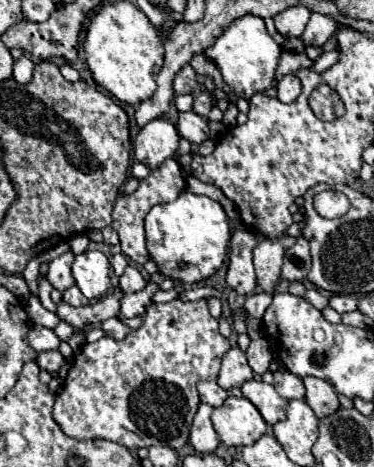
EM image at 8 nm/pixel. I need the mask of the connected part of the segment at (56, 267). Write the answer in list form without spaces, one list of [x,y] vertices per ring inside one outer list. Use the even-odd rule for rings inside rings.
[[[67,251],[67,253],[59,255],[57,259],[53,259],[53,261],[49,263],[49,271],[47,271],[45,277],[49,279],[49,283],[51,283],[55,289],[65,291],[67,287],[71,287],[71,285],[75,283],[73,275],[71,275],[71,263],[73,263],[73,259],[75,259],[73,251]]]

